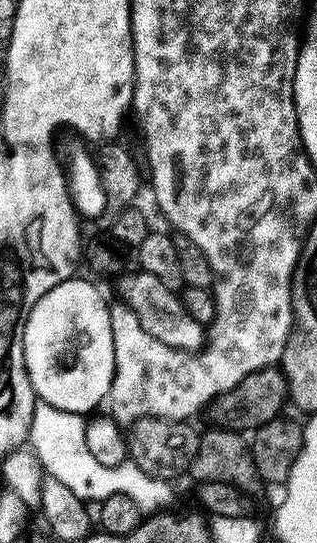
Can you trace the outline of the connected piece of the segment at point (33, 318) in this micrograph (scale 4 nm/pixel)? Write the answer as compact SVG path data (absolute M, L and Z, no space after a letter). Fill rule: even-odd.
M82 276L69 279L69 308L65 308L65 312L67 312L65 322L69 322L69 332L71 332L71 326L79 328L79 332L81 330L85 334L89 332L89 348L85 348L83 368L79 368L75 374L57 374L57 370L53 366L55 354L51 354L51 350L55 348L53 344L57 340L61 340L61 338L53 338L53 336L59 336L63 332L61 330L59 332L49 330L51 324L57 322L57 318L55 318L55 308L51 310L45 296L41 296L41 300L37 300L37 304L31 309L27 317L25 332L23 333L23 355L36 399L39 402L47 402L56 409L83 416L87 414L86 410L93 409L102 398L104 401L111 393L111 381L115 371L111 312L109 302L103 299L102 292L93 283L86 282ZM41 328L45 328L45 332L39 332Z

